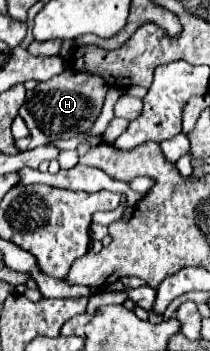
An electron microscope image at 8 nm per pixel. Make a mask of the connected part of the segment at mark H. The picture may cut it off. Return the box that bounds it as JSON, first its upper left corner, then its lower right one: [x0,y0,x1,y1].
[16,70,108,152]

